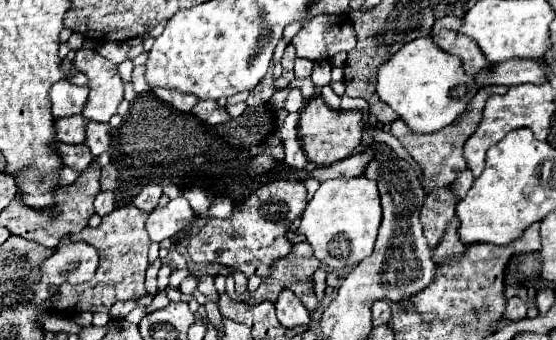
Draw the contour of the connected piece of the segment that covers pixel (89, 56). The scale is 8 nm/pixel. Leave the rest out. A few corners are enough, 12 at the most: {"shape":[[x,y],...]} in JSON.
{"shape":[[79,49],[73,65],[89,77],[83,115],[107,123],[123,101],[117,63]]}

